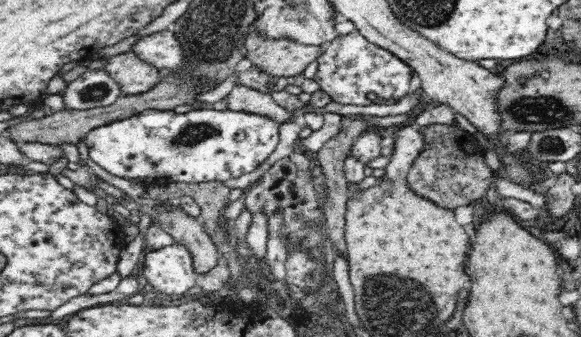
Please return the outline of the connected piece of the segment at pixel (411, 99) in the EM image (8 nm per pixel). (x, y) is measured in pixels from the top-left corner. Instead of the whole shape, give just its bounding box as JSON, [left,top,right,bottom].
[291,88,423,118]

